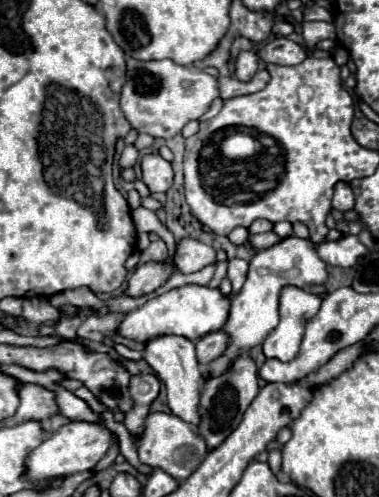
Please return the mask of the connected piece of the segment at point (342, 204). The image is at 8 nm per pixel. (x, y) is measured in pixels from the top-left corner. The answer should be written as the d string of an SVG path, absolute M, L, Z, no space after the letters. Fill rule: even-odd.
M338 183L334 189L334 199L332 199L332 207L346 213L350 209L354 209L354 193L350 189L348 183Z

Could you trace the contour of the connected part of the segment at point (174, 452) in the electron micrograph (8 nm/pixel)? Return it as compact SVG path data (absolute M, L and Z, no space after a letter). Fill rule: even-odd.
M150 413L146 419L146 431L140 439L136 439L138 445L138 455L140 461L150 465L152 469L162 469L166 473L170 473L174 479L184 481L192 475L192 471L204 461L204 457L208 455L208 447L206 441L182 419L178 419L176 415L170 413Z

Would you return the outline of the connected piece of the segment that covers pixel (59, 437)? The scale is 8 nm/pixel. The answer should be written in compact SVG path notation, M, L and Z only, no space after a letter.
M70 421L62 425L56 433L52 433L38 449L34 449L26 459L26 479L40 481L40 479L54 479L54 477L68 477L80 471L90 471L94 465L108 453L112 447L114 437L102 423L90 421Z

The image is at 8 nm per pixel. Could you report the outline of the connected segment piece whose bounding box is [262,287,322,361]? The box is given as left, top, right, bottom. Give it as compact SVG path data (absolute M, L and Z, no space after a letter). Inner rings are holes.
M284 287L280 293L280 323L262 343L264 355L276 357L278 361L292 361L292 357L296 357L296 349L300 349L300 337L304 337L304 325L308 323L308 317L314 317L318 313L320 303L322 299L318 295L312 295L298 287Z

